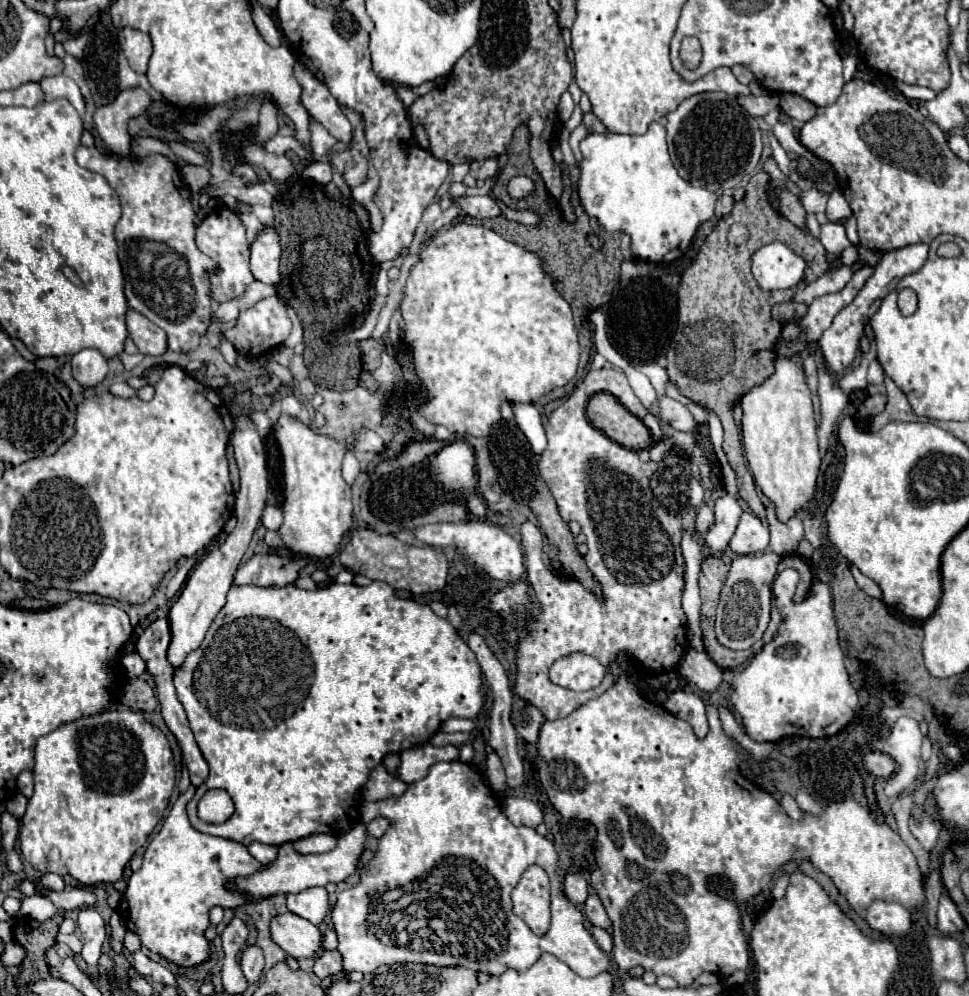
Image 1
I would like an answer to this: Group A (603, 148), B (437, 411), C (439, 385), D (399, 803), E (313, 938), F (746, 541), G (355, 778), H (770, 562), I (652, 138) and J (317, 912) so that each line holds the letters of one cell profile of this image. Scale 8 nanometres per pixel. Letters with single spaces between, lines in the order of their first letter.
A I
B C
D
E
F
G
H
J

